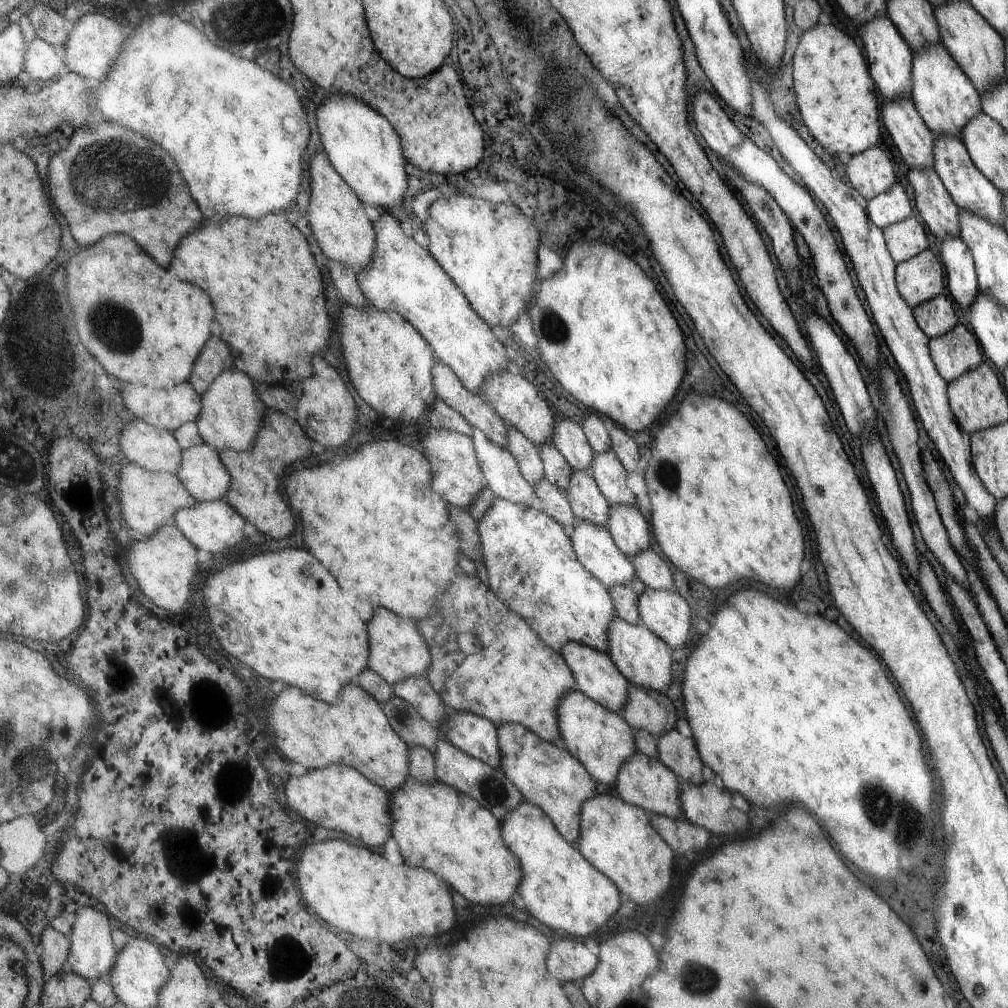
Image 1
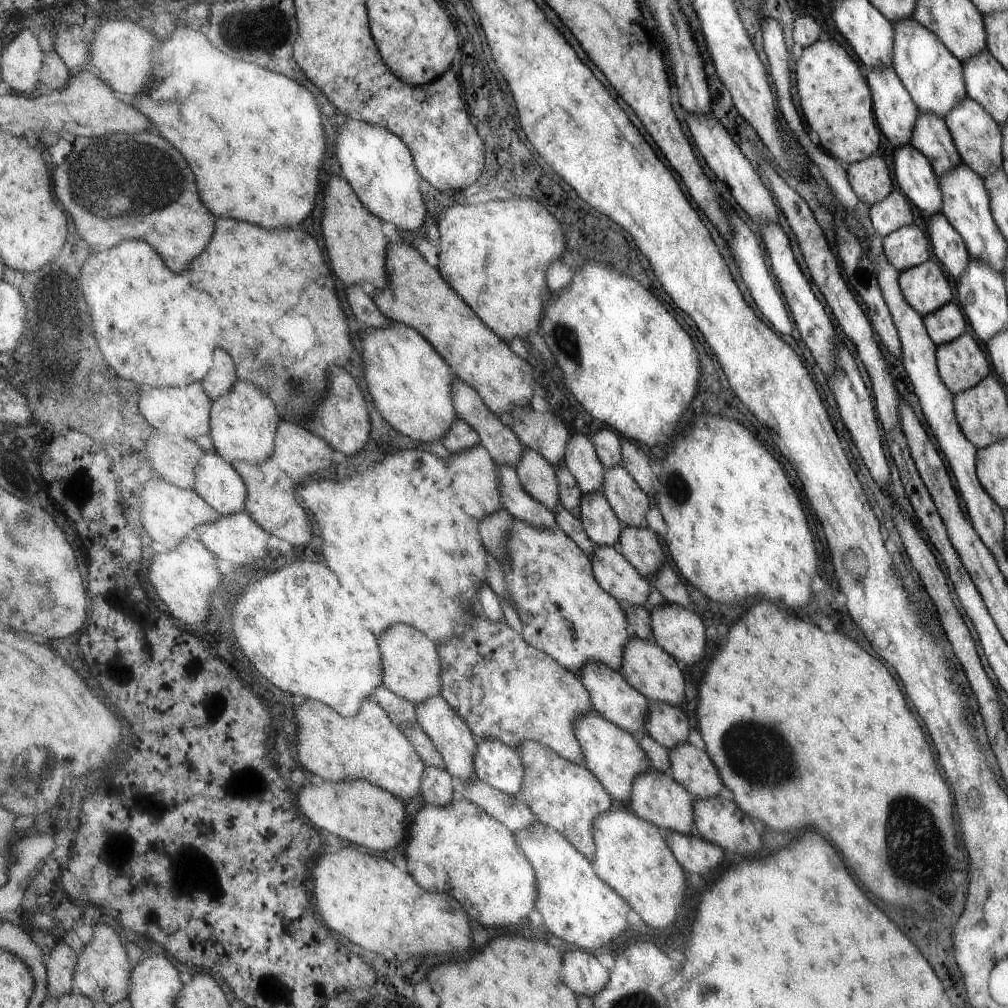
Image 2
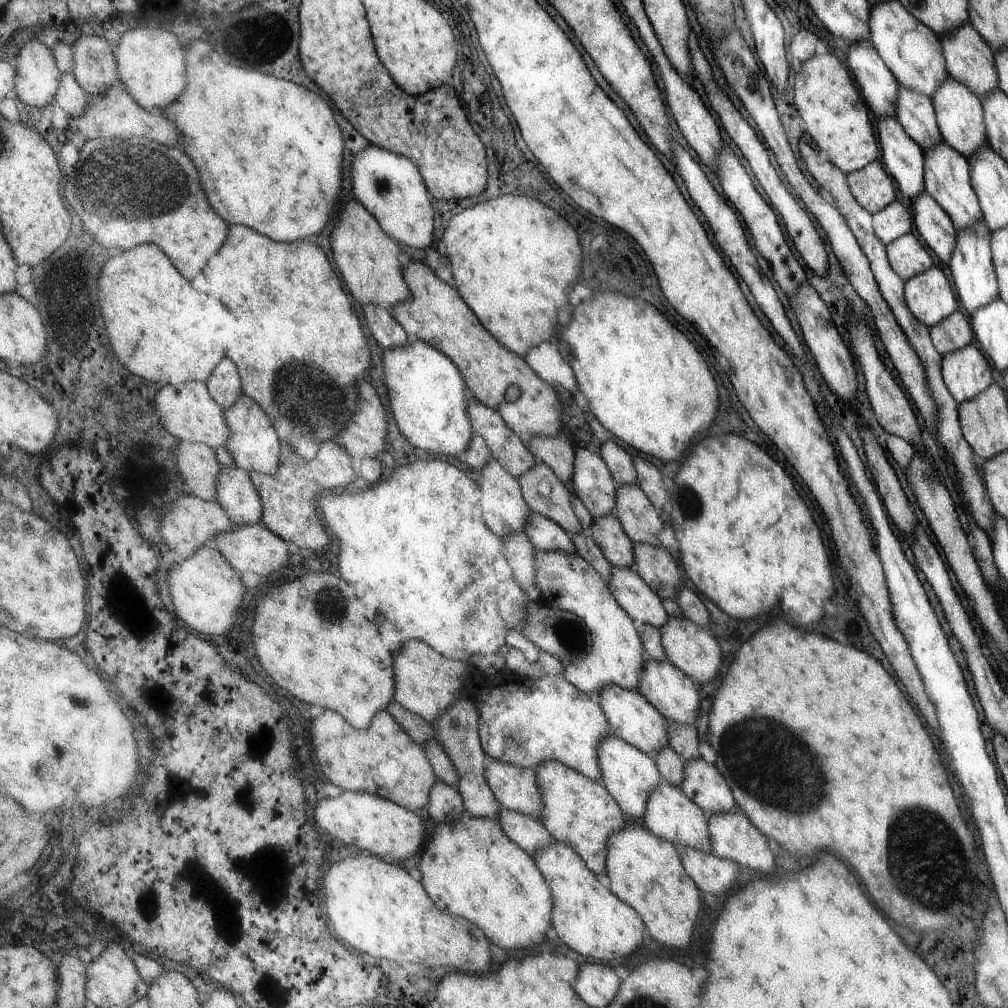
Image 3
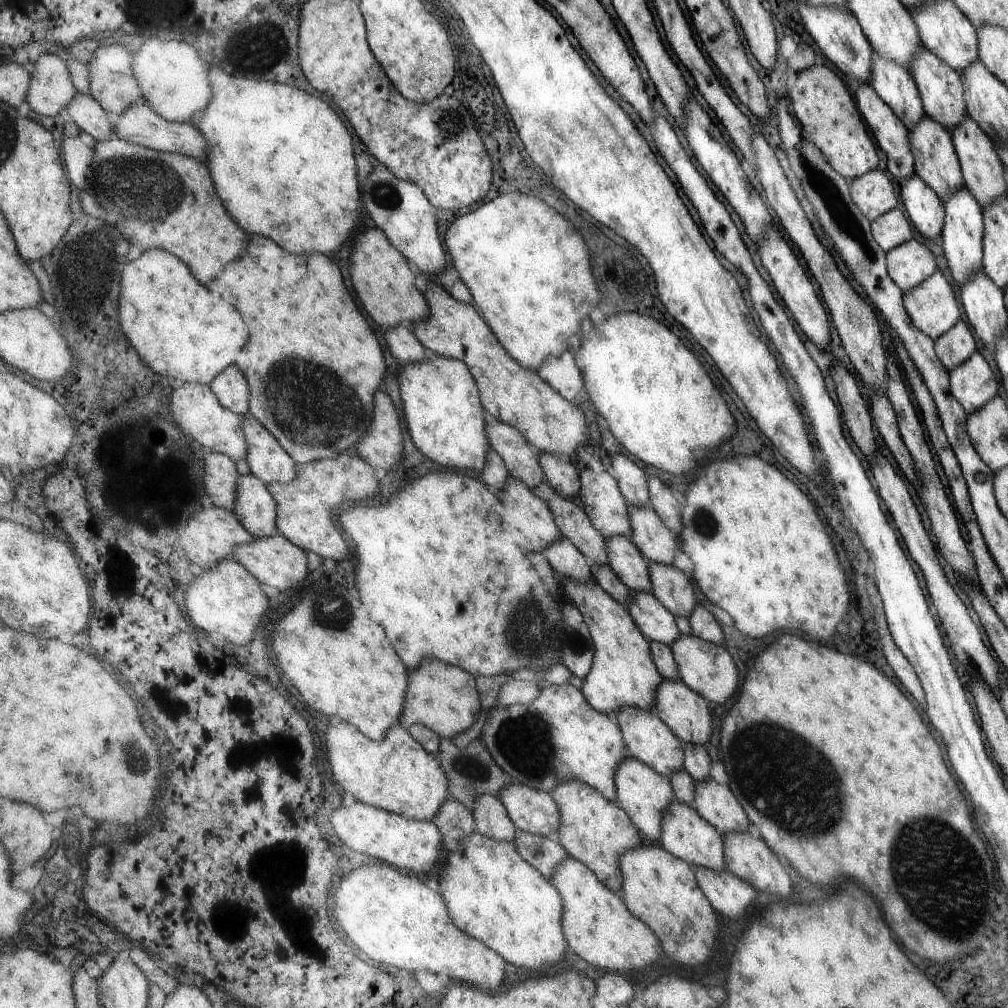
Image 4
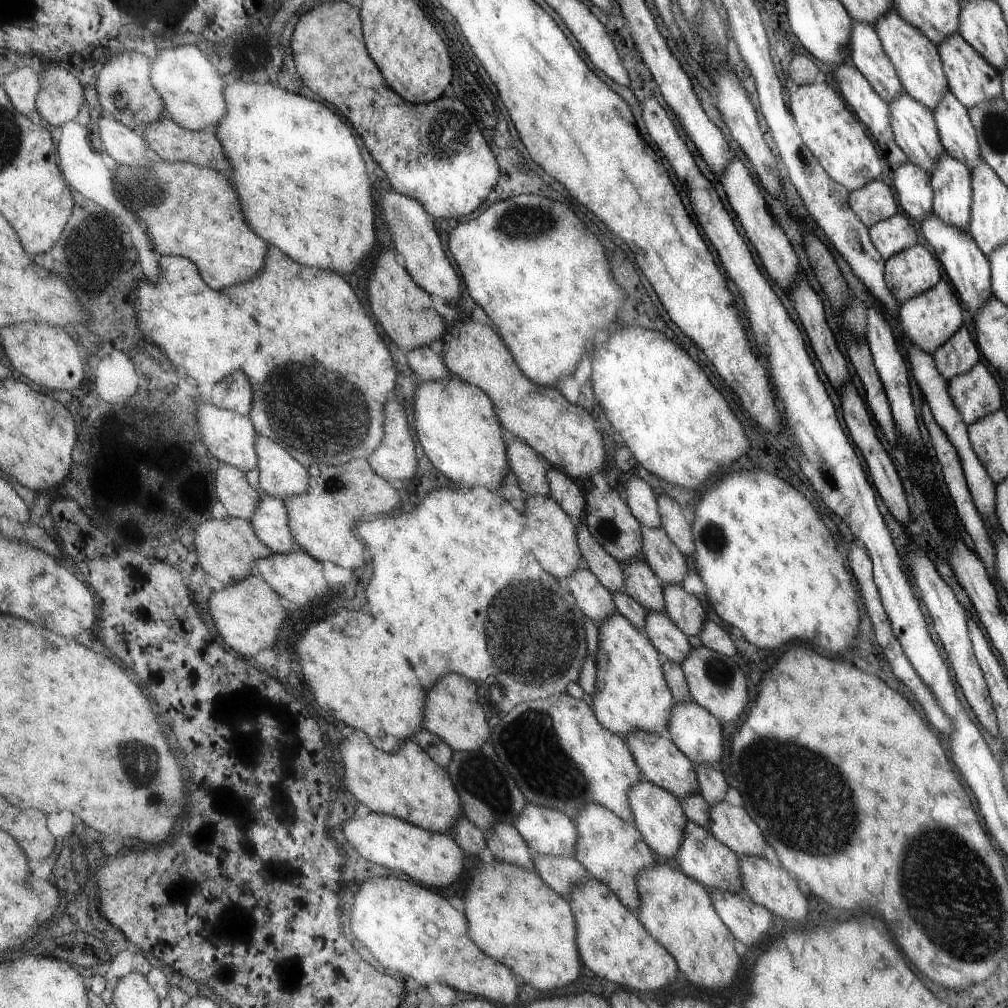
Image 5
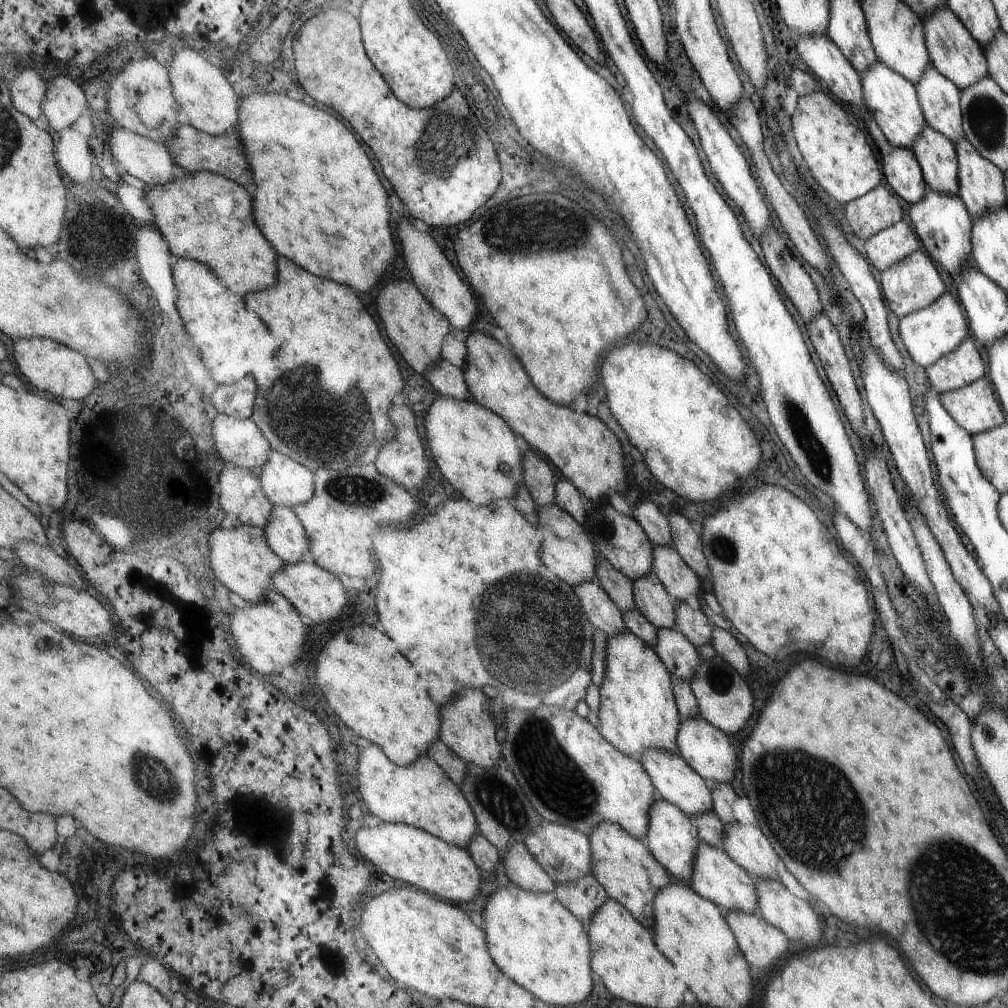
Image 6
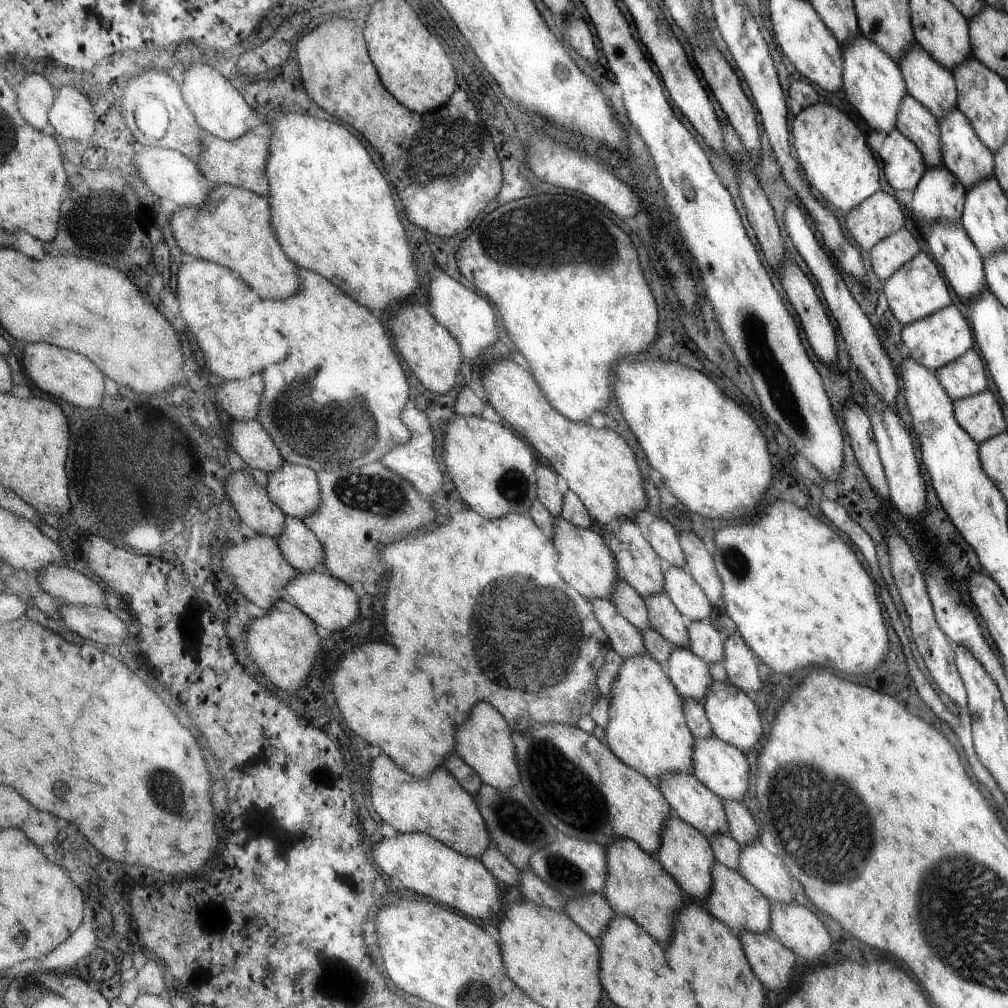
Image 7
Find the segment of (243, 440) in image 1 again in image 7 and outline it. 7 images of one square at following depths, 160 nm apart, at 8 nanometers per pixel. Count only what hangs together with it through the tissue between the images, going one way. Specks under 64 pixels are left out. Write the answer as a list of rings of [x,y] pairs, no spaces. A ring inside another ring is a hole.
[[[287,462],[267,476],[272,501],[287,516],[305,520],[321,507],[321,484],[314,468]]]

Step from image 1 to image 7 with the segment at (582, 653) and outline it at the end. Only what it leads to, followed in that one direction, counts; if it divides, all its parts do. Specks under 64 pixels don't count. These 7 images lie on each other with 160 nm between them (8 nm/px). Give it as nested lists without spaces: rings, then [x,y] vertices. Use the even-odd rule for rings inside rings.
[[[671,773],[663,775],[656,782],[657,787],[666,801],[674,816],[679,817],[688,825],[698,829],[703,836],[725,834],[729,832],[729,824],[726,820],[725,808],[722,800],[706,785],[701,784],[691,773]]]

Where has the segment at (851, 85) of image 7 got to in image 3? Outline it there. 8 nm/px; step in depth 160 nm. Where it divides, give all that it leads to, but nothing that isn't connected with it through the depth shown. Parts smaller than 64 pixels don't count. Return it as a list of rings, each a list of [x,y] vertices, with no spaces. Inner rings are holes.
[[[943,142],[925,149],[925,191],[950,216],[957,231],[982,220],[982,209],[970,183],[969,160]]]

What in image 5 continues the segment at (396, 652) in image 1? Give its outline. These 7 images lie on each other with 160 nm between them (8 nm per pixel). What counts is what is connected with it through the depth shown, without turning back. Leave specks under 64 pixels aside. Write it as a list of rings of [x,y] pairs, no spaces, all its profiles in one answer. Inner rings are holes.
[[[459,674],[443,676],[431,692],[427,692],[421,728],[439,736],[453,751],[475,751],[487,742],[487,724],[477,704],[477,688],[471,680]]]

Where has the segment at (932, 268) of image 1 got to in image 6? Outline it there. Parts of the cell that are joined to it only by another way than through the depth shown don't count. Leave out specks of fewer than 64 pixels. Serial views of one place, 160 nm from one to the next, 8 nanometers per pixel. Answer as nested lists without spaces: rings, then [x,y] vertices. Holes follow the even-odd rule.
[[[947,291],[942,292],[929,307],[911,311],[898,319],[898,333],[913,362],[925,368],[949,351],[953,351],[967,338],[967,332],[970,331],[967,330],[967,325],[957,300]]]

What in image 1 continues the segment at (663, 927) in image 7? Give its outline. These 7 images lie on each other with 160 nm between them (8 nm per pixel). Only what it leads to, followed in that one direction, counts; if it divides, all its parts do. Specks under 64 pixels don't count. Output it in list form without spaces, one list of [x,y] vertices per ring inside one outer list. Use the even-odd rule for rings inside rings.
[[[499,723],[495,728],[501,750],[500,770],[519,789],[524,800],[542,809],[550,817],[554,827],[567,841],[577,842],[581,835],[581,806],[596,793],[596,782],[589,780],[590,773],[562,745],[544,741],[520,724]]]

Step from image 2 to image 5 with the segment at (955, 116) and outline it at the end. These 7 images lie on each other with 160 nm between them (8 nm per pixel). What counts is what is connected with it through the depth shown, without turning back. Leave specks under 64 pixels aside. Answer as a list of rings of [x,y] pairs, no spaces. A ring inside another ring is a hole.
[[[893,6],[874,22],[873,28],[882,43],[882,49],[897,69],[903,91],[933,112],[937,103],[949,90],[949,82],[946,80],[937,46],[918,28],[904,21]]]

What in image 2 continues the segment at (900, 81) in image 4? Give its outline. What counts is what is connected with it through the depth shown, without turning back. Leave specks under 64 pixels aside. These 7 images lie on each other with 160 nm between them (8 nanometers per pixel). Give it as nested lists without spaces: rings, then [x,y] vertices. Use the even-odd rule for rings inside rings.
[[[918,113],[910,145],[930,161],[937,177],[946,175],[962,162],[945,120],[933,113]]]

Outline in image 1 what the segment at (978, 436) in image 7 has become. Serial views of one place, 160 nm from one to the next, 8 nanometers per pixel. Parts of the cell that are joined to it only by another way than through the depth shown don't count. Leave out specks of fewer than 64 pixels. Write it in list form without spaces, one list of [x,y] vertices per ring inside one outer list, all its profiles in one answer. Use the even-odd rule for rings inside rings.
[[[961,322],[954,324],[945,335],[930,338],[929,351],[939,376],[947,383],[981,363],[977,342]]]

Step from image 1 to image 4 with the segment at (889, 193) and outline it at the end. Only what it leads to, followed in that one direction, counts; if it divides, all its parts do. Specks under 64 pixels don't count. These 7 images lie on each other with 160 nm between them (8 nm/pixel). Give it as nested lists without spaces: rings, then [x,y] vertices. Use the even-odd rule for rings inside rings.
[[[892,208],[870,221],[870,231],[884,253],[912,237],[909,222],[898,208]]]

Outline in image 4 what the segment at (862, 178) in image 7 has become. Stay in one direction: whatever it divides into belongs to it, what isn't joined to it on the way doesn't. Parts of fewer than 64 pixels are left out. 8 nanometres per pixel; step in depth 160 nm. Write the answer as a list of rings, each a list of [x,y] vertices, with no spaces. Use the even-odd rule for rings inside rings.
[[[811,66],[795,74],[793,86],[788,90],[787,105],[799,124],[803,135],[809,139],[843,178],[858,178],[877,166],[877,150],[867,134],[862,113],[855,108],[851,94],[829,68]]]

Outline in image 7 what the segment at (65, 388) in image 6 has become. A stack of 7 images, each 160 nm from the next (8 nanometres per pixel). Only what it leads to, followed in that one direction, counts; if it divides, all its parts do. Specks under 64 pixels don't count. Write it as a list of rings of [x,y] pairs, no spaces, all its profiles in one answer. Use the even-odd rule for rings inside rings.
[[[28,343],[23,352],[23,365],[28,378],[43,392],[67,400],[79,408],[97,408],[105,398],[105,374],[83,354],[51,344]]]

